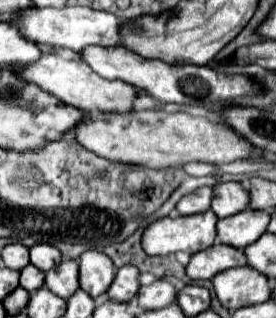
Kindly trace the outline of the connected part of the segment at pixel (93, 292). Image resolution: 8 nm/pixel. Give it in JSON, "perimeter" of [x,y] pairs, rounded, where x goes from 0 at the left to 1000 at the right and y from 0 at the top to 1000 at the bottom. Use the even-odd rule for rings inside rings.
{"perimeter":[[[315,786],[286,805],[286,899],[337,937],[373,925],[409,881],[409,824],[388,799]]]}

